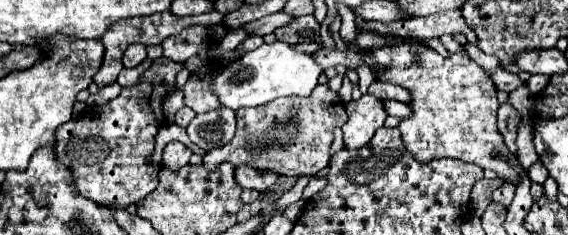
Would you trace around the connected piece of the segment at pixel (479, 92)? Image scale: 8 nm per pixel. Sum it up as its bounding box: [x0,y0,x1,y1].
[371,42,521,184]

